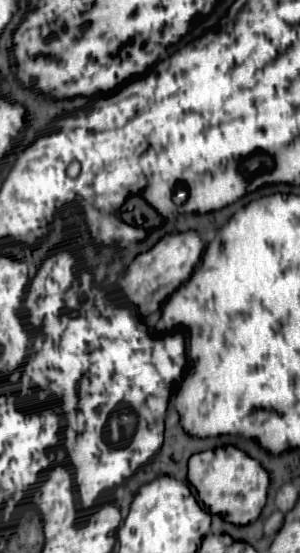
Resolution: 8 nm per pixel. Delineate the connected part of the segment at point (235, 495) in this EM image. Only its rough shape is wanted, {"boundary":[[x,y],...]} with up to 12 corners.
{"boundary":[[235,447],[197,453],[187,481],[209,513],[255,521],[269,473]]}

